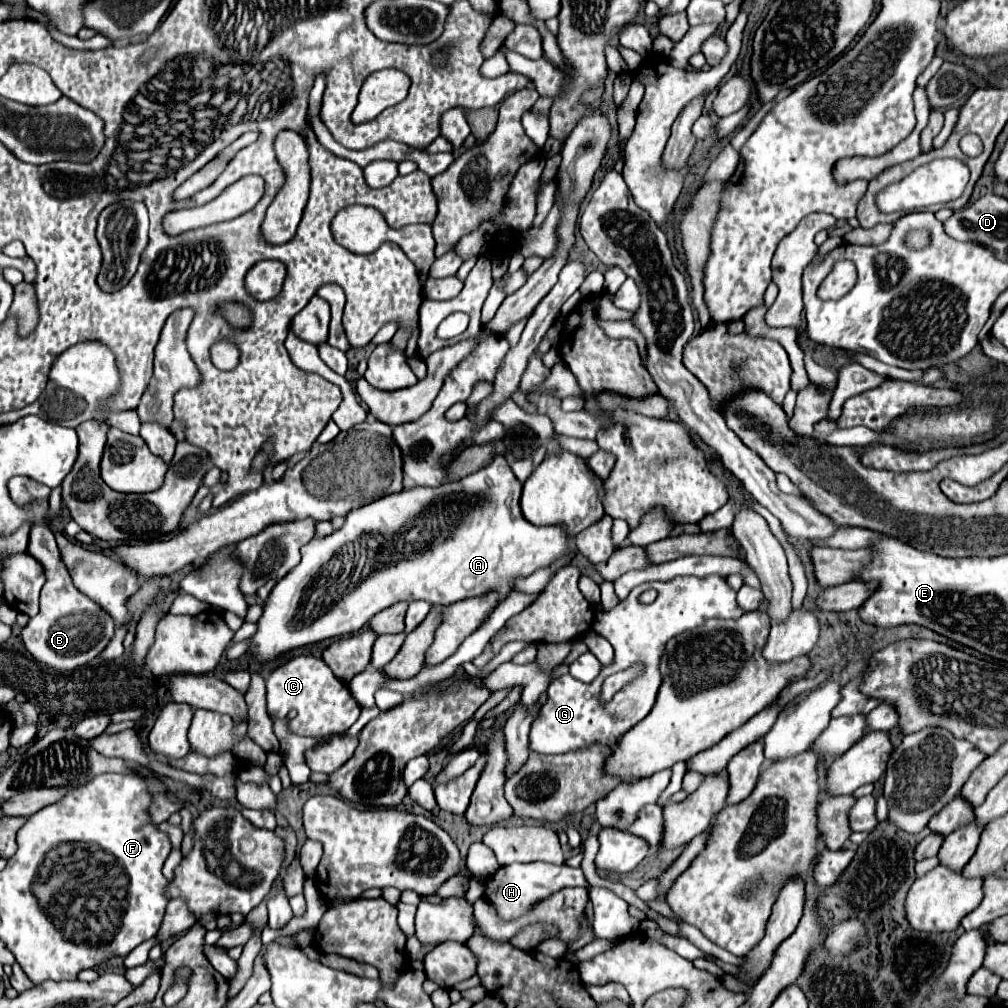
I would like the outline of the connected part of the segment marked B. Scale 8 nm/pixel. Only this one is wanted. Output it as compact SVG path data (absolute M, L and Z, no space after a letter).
M37 524L31 528L27 552L31 552L31 556L43 564L47 582L41 590L41 612L21 630L23 644L31 656L35 656L35 660L55 670L75 670L77 666L93 660L103 652L107 642L113 638L115 622L95 602L87 600L87 596L75 588L55 544L55 536L47 526Z

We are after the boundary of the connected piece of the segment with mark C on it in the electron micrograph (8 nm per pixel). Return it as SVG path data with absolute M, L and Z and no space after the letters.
M300 655L289 658L269 674L267 714L271 720L287 720L289 730L297 736L331 736L347 732L359 718L361 708L351 698L347 684L337 680L321 658Z

